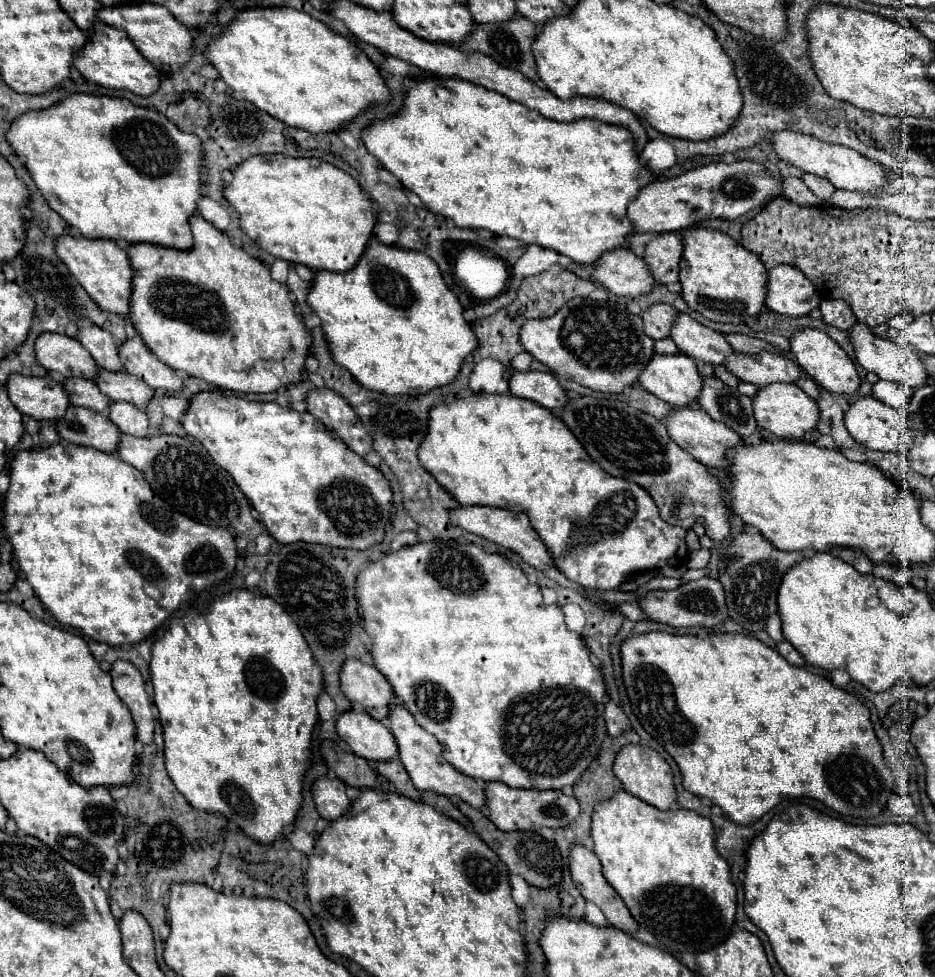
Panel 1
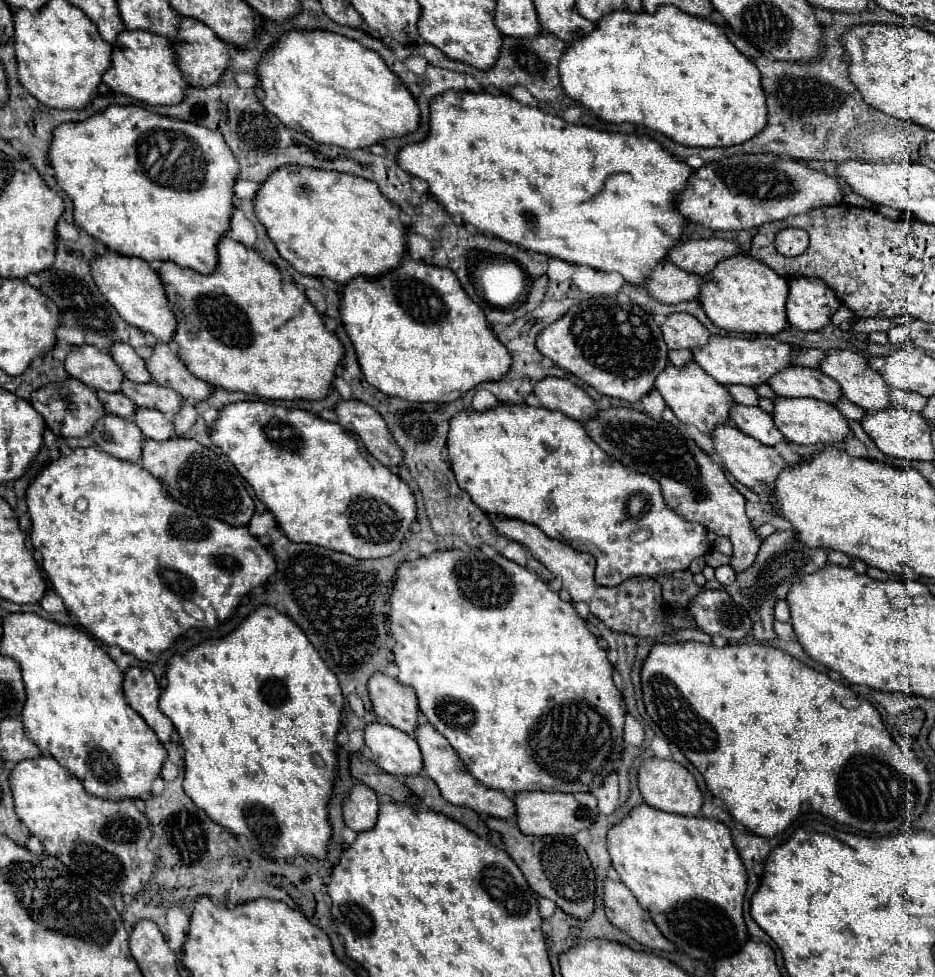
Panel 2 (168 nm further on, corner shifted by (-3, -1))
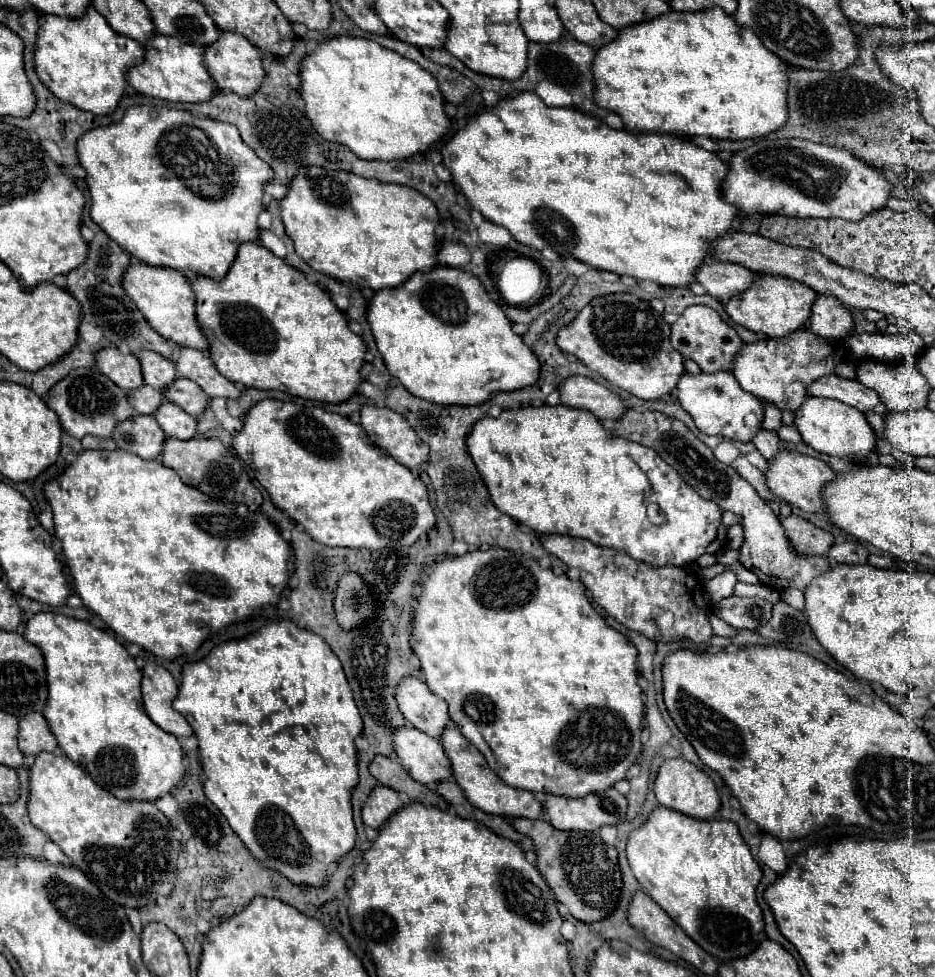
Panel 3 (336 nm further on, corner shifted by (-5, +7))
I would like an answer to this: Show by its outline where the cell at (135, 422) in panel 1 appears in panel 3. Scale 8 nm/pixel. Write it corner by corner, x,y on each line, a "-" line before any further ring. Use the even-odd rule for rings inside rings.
163,402
161,410
157,410
155,416
169,438
189,440
197,434
197,418
189,416
185,410
181,410
181,406
173,402

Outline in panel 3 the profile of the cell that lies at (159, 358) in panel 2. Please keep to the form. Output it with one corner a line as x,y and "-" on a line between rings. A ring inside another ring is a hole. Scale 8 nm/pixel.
179,348
179,358
175,360
177,374
197,382
203,386
205,394
211,398
231,398
237,400
241,396
241,386
221,376
213,364
213,360
195,348

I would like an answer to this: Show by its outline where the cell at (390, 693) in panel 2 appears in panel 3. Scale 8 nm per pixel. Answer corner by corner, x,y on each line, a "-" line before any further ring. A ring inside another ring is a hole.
405,678
397,688
397,704
403,716
421,732
431,738
441,738
443,730
451,722
447,702
435,696
419,678

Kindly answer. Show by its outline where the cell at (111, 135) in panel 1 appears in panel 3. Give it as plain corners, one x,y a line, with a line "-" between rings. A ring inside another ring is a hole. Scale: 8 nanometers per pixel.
133,106
123,116
123,122
111,124
111,126
99,126
99,128
83,134
77,142
77,152
79,152
81,166
87,170
87,186
89,186
91,198
93,198
93,206
91,206
93,222
97,222
125,252
133,254
137,260
141,260
149,266
173,268
173,270
181,270
181,272
189,272
189,274
209,276
213,280
223,280
225,274
229,272
229,266
233,264
233,260
237,256
237,248
243,242
257,242
259,240
261,228
259,228
257,218
265,210
263,188
265,188
265,184
269,184
273,180
273,168
267,162
263,162
243,142
237,126
233,126
233,124
217,122
211,118
199,118
199,116
193,116
191,112
185,112
185,110
161,110
155,106

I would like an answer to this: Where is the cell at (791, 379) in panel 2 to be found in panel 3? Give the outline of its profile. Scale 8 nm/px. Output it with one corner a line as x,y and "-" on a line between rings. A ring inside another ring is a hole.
829,376
821,378
821,382
813,382
813,386
809,386
809,394
829,400
839,400
847,406
857,408
863,414
873,412
881,404
881,398
877,396
875,390
863,386
857,380
845,380
839,376

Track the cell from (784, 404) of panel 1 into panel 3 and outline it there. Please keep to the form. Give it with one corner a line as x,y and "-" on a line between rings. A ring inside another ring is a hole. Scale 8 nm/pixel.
815,396
807,398
807,402
795,414
795,428
811,448
837,458
863,460
877,448
877,436
865,420
865,414
853,410
851,406
845,406
843,402
833,402

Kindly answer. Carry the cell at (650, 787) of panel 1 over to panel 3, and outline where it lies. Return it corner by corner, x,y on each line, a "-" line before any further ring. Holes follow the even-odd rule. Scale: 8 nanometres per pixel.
685,758
665,760
659,768
653,790
655,790
655,796
661,806
667,806
671,810
677,810
677,812
697,818
697,820
711,820
711,818
715,818
717,810
721,808
721,798
715,788
715,782
703,770
699,770
695,764
691,764

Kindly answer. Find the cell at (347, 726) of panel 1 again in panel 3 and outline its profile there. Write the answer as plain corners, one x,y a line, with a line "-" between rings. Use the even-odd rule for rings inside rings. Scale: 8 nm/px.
405,726
393,732
393,746
401,764
417,782
437,784
453,776
453,768
443,746
431,736

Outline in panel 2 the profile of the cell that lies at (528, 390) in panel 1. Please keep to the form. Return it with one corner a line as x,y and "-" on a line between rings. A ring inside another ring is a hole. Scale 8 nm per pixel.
547,376
539,380
535,384
533,396
541,402
543,408
563,412
579,422
585,422
587,418
593,418
597,414
593,400
579,386
563,378

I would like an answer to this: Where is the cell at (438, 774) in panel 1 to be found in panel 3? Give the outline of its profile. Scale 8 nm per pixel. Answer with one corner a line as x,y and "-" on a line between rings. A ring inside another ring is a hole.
449,724
445,728
445,734
441,736
441,744
453,764
453,774
457,784
465,790
465,796
469,802
473,802
477,808
481,808
487,814
497,814
505,818
541,818
543,816
543,804
535,798
533,792
517,790
513,786
507,786
487,764
483,754
457,730
455,724

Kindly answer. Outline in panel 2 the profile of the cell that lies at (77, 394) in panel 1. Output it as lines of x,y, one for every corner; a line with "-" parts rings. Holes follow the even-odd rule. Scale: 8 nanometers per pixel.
99,390
97,398
103,404
105,412
111,412
111,414
121,416
121,418
133,418
135,404
127,396
123,396
121,392
103,392
103,390

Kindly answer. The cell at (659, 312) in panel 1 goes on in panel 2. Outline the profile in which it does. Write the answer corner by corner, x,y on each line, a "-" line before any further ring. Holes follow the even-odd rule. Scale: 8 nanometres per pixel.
669,314
667,320
661,324
663,340
669,348
695,348
703,346
709,338
707,328
701,326
701,322
691,314

